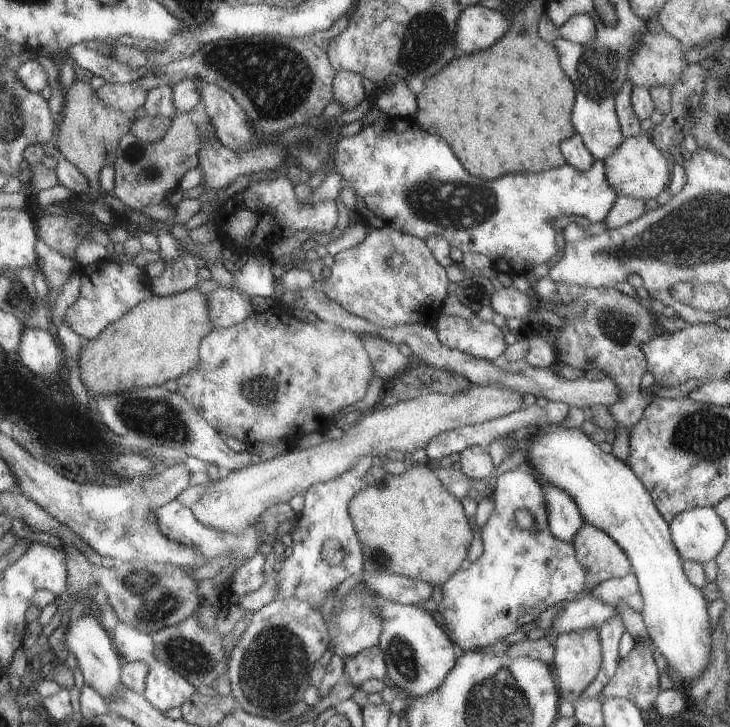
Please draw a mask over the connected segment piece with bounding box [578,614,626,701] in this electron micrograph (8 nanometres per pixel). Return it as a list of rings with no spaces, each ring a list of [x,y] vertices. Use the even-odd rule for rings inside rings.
[[[617,614],[607,620],[596,632],[599,638],[600,668],[591,683],[579,694],[579,701],[596,699],[603,686],[615,673],[616,665],[620,660],[617,653],[618,643],[624,632],[626,631]]]

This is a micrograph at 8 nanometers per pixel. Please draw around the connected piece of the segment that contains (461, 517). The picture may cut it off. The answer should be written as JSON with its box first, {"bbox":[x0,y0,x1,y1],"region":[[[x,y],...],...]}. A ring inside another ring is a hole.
{"bbox":[350,464,473,587],"region":[[[413,464],[410,470],[400,476],[385,474],[385,478],[378,484],[371,484],[351,500],[350,516],[362,541],[365,574],[385,570],[427,582],[431,587],[443,585],[459,570],[461,562],[467,556],[473,534],[460,500],[447,492],[434,472],[424,464]]]}

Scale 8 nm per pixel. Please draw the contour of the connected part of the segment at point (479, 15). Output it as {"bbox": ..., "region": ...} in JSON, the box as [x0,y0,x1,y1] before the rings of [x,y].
{"bbox":[455,3,508,56],"region":[[[479,3],[465,8],[455,24],[456,56],[491,47],[508,30],[508,24],[499,11],[489,10]]]}

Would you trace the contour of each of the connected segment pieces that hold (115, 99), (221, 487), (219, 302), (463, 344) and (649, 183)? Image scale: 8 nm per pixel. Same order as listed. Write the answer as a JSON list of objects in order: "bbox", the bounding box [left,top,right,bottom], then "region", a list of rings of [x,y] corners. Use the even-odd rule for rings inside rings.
[{"bbox":[97,83,149,112],"region":[[[106,83],[97,95],[107,106],[122,112],[137,111],[146,104],[149,91],[137,83]]]},{"bbox":[194,385,523,533],"region":[[[471,385],[470,390],[452,396],[440,393],[422,395],[418,399],[400,401],[393,407],[368,410],[357,425],[337,440],[299,449],[295,445],[276,458],[246,468],[222,472],[217,481],[209,482],[201,499],[195,503],[194,516],[202,524],[222,532],[241,533],[258,522],[271,506],[288,503],[299,493],[306,494],[315,484],[325,483],[354,468],[361,458],[386,456],[391,450],[407,453],[427,444],[444,431],[481,423],[523,407],[522,395],[498,387]]]},{"bbox":[208,287,251,329],"region":[[[220,287],[208,295],[210,318],[215,327],[229,329],[251,316],[250,297],[235,289]]]},{"bbox":[431,315,507,361],"region":[[[442,315],[431,328],[442,346],[475,359],[493,361],[507,346],[501,330],[492,323],[481,321],[476,315],[469,320]]]},{"bbox":[602,134,671,201],"region":[[[645,134],[625,137],[615,151],[602,160],[607,183],[611,189],[623,197],[632,197],[648,201],[656,198],[666,187],[671,178],[666,161],[661,152],[648,140]]]}]

